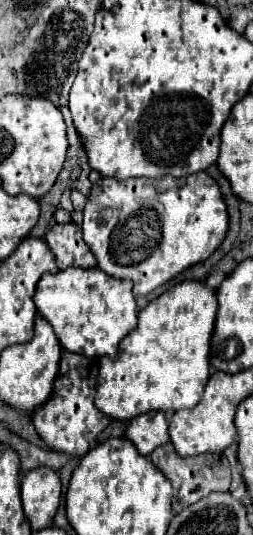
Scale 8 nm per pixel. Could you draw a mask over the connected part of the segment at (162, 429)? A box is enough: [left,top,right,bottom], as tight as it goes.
[125,412,169,456]

